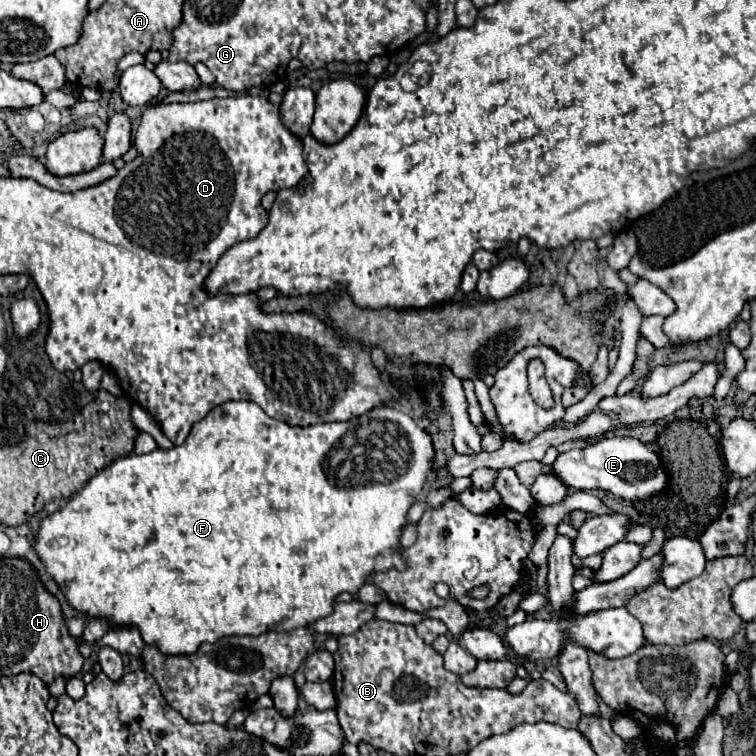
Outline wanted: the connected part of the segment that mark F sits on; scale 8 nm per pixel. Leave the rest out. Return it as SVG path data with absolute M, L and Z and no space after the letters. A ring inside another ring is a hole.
M229 400L225 404L219 404L215 406L203 420L199 420L193 428L191 428L191 434L187 436L187 440L181 444L181 446L173 446L171 450L153 450L149 454L129 454L129 456L123 456L119 460L115 460L113 464L109 464L105 470L101 470L97 476L93 476L75 496L71 496L71 500L55 514L51 514L49 518L45 518L41 522L41 528L39 528L39 534L37 534L37 542L35 542L35 552L39 554L39 558L43 560L49 576L63 588L69 604L83 616L103 616L111 622L111 626L127 626L127 624L135 624L139 630L141 630L141 636L147 644L155 644L163 654L193 654L203 642L215 642L223 636L233 636L233 634L249 634L249 636L259 636L267 630L277 630L277 632L291 632L295 628L301 628L301 626L311 626L315 620L319 618L325 618L333 612L333 602L335 598L341 594L341 592L351 592L353 596L357 594L357 590L373 576L373 574L379 574L379 572L387 572L391 568L395 570L403 570L407 568L407 562L403 560L403 548L401 548L401 534L403 534L403 526L407 522L407 512L409 508L413 506L413 502L417 500L417 496L421 494L423 490L423 484L427 480L427 474L431 472L433 468L433 458L435 458L435 448L433 448L433 440L431 436L419 428L415 424L413 418L409 418L407 414L395 410L395 408L375 408L363 416L357 416L349 422L327 422L327 424L315 424L315 426L291 426L287 422L281 422L281 420L275 420L271 416L267 416L261 406L257 406L255 402L249 402L249 400ZM351 428L351 454L349 454L349 446L345 446L343 438L347 436ZM333 444L335 444L335 464L327 464L327 458L329 458L329 452L333 450Z

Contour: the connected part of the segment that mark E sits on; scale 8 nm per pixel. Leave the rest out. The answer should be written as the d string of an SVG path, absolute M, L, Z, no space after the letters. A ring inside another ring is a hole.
M611 436L601 438L595 444L589 444L581 450L569 450L559 454L553 464L553 472L575 490L593 490L601 488L623 500L647 500L651 496L667 492L667 470L655 450L651 450L645 442L631 436Z

